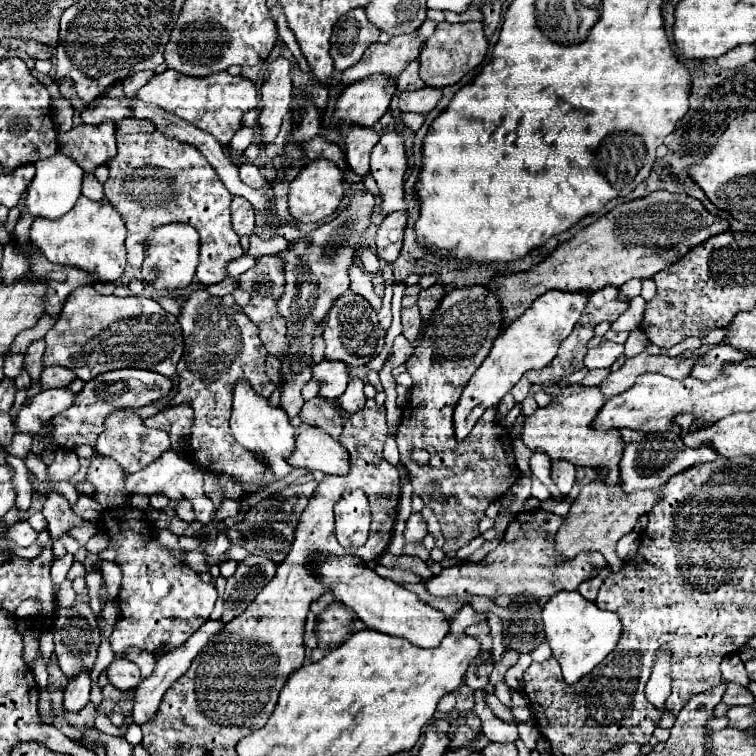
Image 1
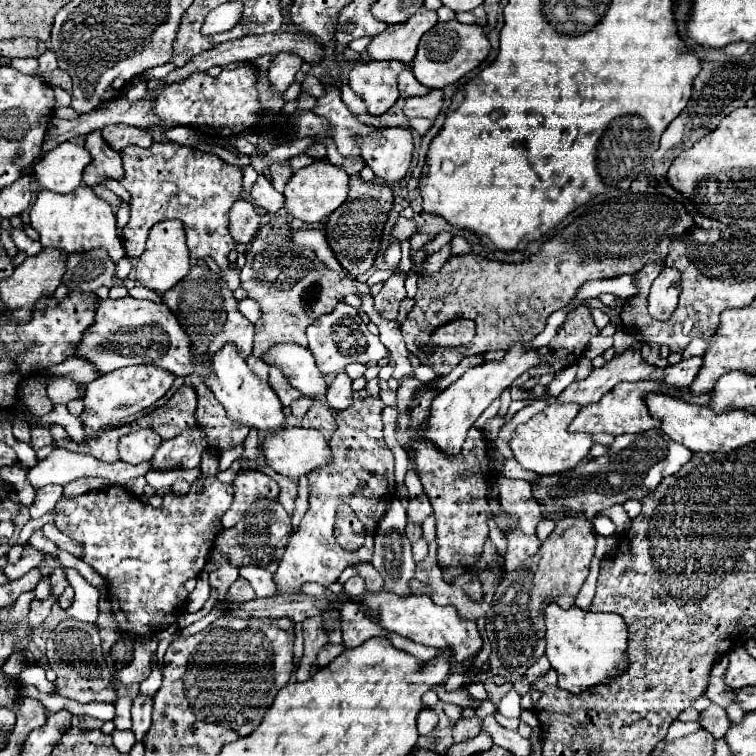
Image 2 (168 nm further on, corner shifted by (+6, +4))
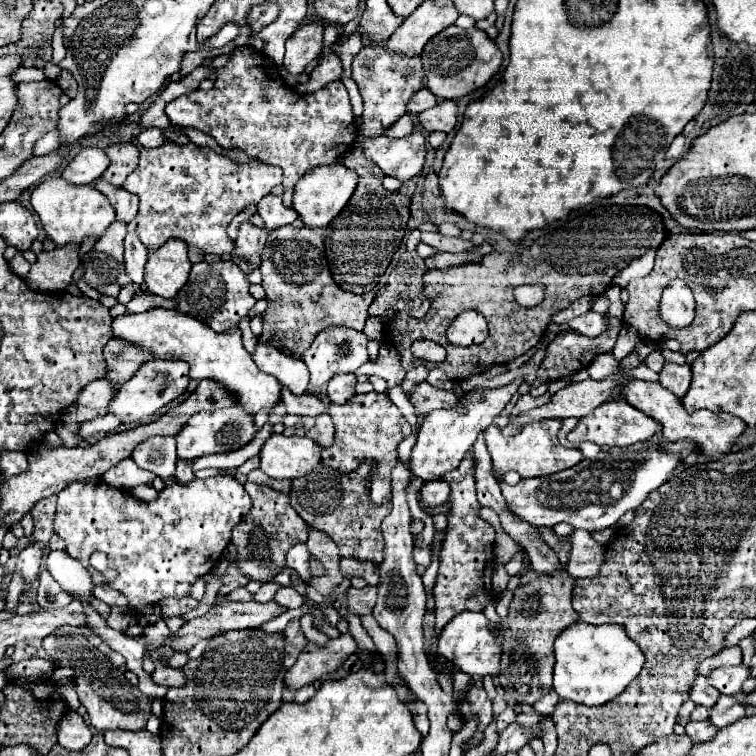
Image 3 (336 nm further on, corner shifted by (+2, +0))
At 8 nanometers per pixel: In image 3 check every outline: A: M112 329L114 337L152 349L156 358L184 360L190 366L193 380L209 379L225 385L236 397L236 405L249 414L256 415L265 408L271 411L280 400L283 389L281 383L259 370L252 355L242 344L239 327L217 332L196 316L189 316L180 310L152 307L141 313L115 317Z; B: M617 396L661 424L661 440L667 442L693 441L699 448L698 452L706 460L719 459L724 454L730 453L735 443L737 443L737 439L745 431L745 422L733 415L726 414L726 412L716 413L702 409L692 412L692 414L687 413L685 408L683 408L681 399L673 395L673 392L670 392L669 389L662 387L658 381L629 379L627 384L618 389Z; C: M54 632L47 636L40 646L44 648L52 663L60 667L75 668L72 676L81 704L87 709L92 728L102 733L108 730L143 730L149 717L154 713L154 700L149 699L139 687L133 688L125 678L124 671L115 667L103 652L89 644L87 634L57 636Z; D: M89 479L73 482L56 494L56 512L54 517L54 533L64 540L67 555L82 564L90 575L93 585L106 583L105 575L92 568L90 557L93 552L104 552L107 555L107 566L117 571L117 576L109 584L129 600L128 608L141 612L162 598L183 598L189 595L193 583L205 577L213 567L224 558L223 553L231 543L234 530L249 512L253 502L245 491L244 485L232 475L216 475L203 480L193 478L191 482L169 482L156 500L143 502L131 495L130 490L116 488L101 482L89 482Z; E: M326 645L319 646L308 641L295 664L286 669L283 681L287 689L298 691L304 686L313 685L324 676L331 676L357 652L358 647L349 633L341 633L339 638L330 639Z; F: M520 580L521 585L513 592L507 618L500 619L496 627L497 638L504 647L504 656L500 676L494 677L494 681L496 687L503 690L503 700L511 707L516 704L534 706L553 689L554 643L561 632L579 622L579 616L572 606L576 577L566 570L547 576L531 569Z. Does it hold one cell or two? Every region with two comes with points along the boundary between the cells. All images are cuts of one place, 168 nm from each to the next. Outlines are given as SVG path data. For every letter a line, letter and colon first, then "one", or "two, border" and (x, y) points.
A: one
B: one
C: one
D: one
E: one
F: one

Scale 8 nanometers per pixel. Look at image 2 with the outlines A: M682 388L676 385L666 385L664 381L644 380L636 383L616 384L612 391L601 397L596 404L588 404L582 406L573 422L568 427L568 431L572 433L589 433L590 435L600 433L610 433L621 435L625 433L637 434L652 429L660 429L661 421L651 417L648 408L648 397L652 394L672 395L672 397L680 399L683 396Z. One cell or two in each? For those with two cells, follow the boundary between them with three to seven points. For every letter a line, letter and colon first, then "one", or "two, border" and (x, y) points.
A: one

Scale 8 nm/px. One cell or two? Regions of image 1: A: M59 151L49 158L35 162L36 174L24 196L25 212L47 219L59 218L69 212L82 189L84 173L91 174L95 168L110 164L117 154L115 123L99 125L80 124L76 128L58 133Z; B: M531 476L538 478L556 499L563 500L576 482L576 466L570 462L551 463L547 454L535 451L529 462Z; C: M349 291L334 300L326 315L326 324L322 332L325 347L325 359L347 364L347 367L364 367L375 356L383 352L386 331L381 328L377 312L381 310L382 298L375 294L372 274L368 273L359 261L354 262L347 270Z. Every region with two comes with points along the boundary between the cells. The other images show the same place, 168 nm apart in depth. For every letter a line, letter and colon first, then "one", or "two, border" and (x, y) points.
A: two, border (59, 151), (70, 156), (84, 172)
B: two, border (552, 463), (550, 466), (550, 477), (564, 495)
C: two, border (350, 291), (364, 297), (376, 312)

